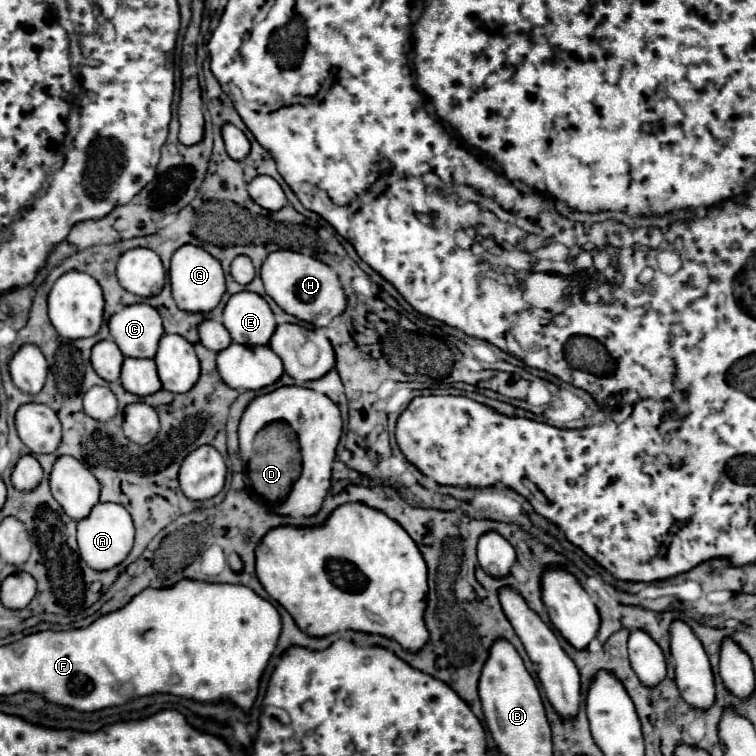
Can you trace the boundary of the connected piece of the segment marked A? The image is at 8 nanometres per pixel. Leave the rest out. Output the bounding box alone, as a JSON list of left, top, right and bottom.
[77,502,135,572]

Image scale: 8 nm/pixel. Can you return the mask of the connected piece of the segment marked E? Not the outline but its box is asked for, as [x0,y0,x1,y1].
[223,292,277,346]

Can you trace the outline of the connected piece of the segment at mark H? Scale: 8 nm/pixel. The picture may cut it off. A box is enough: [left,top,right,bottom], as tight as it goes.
[261,250,347,328]

